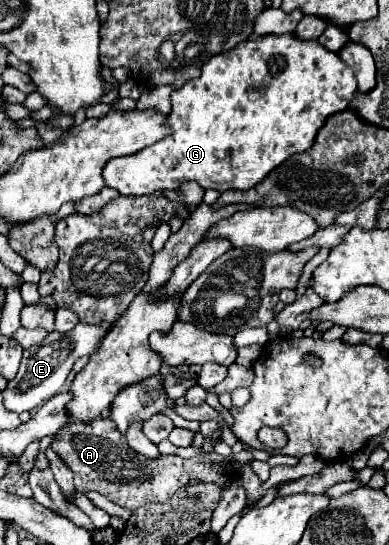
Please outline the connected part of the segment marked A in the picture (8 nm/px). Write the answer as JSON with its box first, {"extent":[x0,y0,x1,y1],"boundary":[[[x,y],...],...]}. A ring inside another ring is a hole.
{"extent":[51,418,253,510],"boundary":[[[109,418],[93,420],[91,424],[81,422],[69,422],[61,432],[53,436],[51,448],[65,460],[65,464],[71,468],[75,478],[75,488],[81,494],[87,492],[99,492],[111,502],[119,506],[127,506],[129,510],[135,510],[143,504],[151,502],[165,502],[171,494],[175,494],[179,488],[183,488],[191,478],[203,480],[203,482],[215,482],[223,486],[229,478],[237,476],[237,470],[231,460],[237,460],[241,464],[247,464],[253,460],[251,452],[241,450],[239,454],[231,454],[231,458],[223,458],[215,452],[211,452],[207,458],[199,456],[191,460],[183,460],[181,456],[159,456],[155,462],[147,462],[137,452],[133,452],[127,446],[125,436],[121,436],[115,428],[115,424]],[[211,462],[225,462],[227,468],[215,468]]]}

